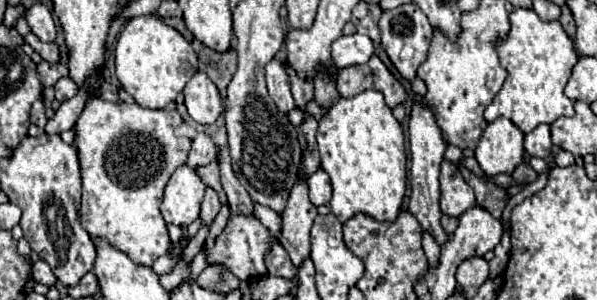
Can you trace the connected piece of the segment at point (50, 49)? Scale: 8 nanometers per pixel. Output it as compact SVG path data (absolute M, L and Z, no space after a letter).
M27 34L25 36L25 42L45 60L45 62L49 62L49 64L57 64L59 62L59 48L57 48L57 44L49 44L49 42L41 42L35 34Z

